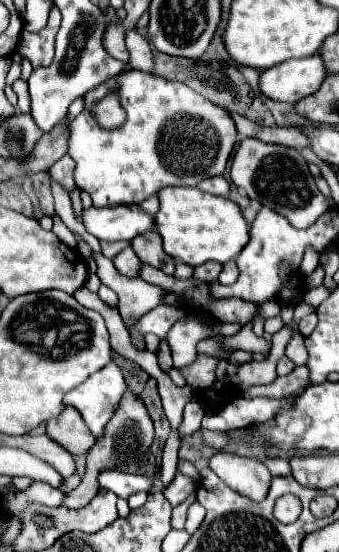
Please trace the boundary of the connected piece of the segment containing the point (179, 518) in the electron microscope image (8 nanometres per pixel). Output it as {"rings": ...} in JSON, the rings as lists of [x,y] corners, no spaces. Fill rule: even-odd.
{"rings":[[[194,491],[183,504],[179,504],[179,506],[173,508],[171,516],[171,528],[173,528],[173,530],[183,530],[183,528],[185,528],[187,510],[195,501],[196,491]]]}

